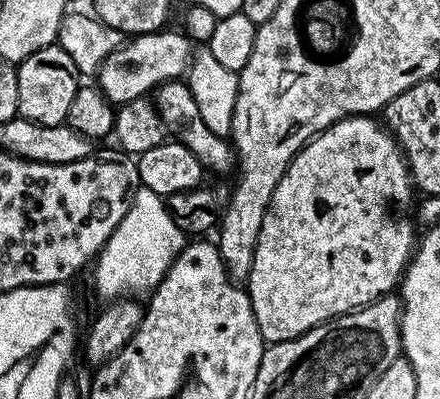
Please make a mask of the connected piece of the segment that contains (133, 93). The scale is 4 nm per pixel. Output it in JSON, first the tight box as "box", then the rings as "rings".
{"box":[96,29,192,105],"rings":[[[163,29],[150,35],[135,35],[129,41],[123,42],[98,68],[96,86],[111,103],[121,105],[149,96],[163,83],[181,80],[190,65],[192,43],[181,30],[178,31]]]}

